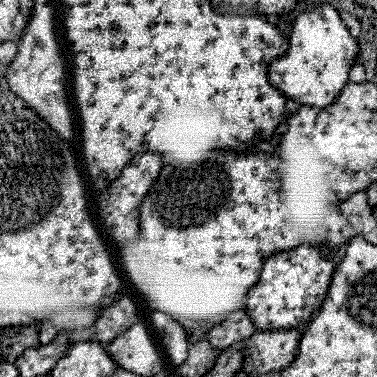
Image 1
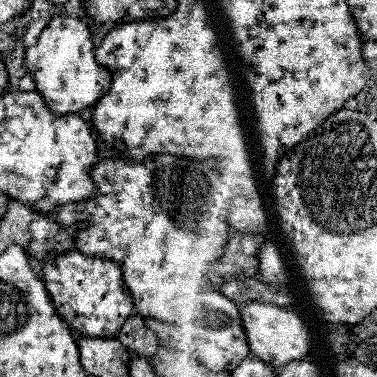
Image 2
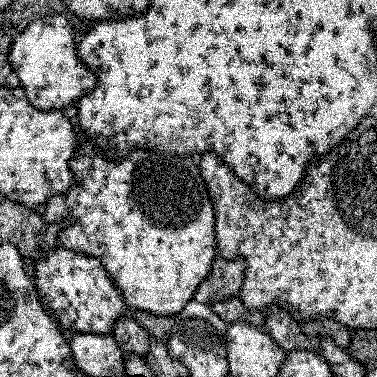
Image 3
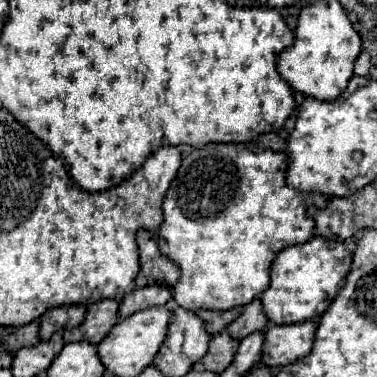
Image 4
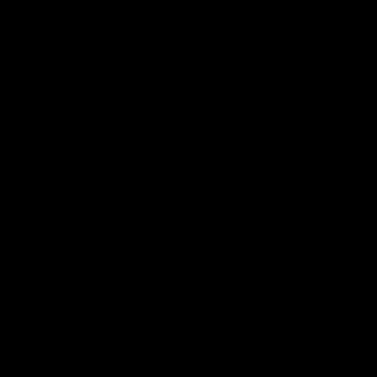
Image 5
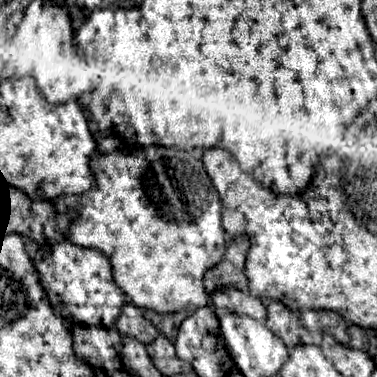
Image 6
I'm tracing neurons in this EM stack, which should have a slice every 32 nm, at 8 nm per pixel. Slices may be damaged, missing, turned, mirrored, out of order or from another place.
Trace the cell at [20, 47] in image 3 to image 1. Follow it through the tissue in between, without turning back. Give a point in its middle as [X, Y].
[312, 73]

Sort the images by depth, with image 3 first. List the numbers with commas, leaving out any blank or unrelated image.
3, 2, 1, 6, 4

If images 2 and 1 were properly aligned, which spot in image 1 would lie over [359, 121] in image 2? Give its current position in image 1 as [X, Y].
[8, 121]

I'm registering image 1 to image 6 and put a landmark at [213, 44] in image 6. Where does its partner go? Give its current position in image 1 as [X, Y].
[141, 49]

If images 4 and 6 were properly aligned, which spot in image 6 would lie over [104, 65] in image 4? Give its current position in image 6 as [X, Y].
[265, 64]

